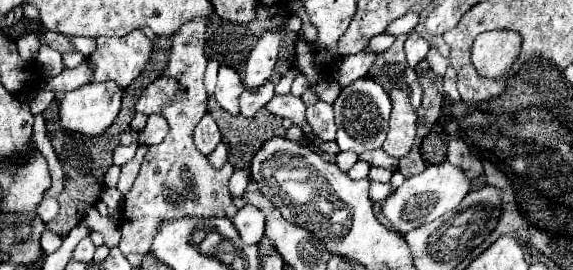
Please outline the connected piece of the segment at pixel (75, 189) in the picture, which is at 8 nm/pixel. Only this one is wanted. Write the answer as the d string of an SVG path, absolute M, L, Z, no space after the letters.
M159 37L157 43L153 43L153 55L151 55L151 61L147 63L145 67L145 73L141 73L127 89L125 89L125 99L123 99L123 109L115 121L113 127L109 127L101 137L85 137L85 135L77 135L77 133L69 133L69 131L63 131L59 123L47 123L47 135L55 147L55 153L57 157L61 159L63 163L63 169L65 169L65 175L67 175L67 181L65 181L65 189L61 191L61 195L57 197L61 209L59 209L59 215L45 223L45 229L47 231L53 231L61 237L67 237L69 231L85 217L85 213L95 207L95 203L99 201L99 195L103 193L105 185L103 185L103 175L107 173L107 169L113 165L113 151L115 147L121 145L121 133L129 129L131 125L131 119L135 115L135 103L137 103L137 97L143 93L145 87L149 87L155 79L159 79L165 71L165 65L169 61L169 49L171 49L171 41L167 37Z

